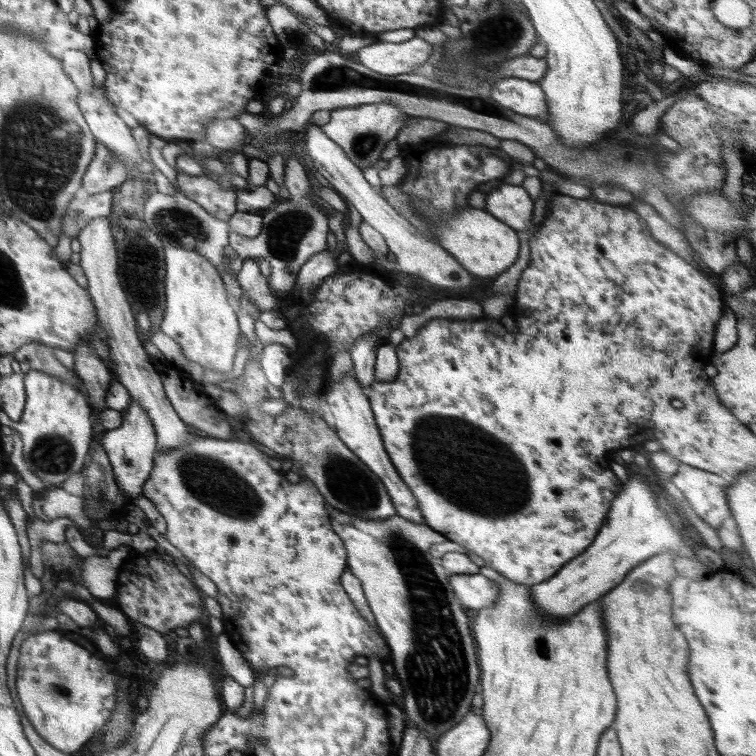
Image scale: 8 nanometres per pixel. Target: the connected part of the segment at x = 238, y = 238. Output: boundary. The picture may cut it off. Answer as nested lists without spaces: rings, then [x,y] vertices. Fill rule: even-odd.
[[[294,151],[292,157],[285,163],[284,186],[290,196],[286,200],[276,202],[274,206],[261,213],[263,225],[258,236],[248,238],[235,232],[229,233],[229,245],[240,257],[259,258],[267,263],[268,288],[274,295],[293,292],[302,266],[312,256],[327,249],[326,238],[330,230],[328,228],[329,214],[308,197],[313,193],[312,185],[306,174],[306,166]]]

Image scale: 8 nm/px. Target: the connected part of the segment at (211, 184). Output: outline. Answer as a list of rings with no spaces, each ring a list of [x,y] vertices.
[[[178,171],[177,184],[184,196],[197,202],[218,220],[227,222],[236,211],[236,190],[223,189],[216,180],[205,174],[193,175]]]

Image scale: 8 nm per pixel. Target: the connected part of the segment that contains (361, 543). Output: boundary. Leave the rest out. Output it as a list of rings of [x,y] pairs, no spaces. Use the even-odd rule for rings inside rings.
[[[330,508],[330,524],[333,528],[334,533],[342,540],[346,550],[346,565],[351,570],[351,573],[360,580],[363,593],[365,594],[366,600],[368,601],[369,607],[375,616],[375,621],[378,624],[379,631],[387,641],[387,645],[390,649],[390,662],[393,664],[395,670],[395,678],[402,685],[403,695],[404,695],[404,706],[402,707],[403,713],[405,714],[405,730],[408,727],[417,728],[418,731],[430,732],[428,737],[434,736],[430,739],[438,739],[442,736],[444,730],[450,731],[450,728],[456,726],[464,714],[470,710],[470,702],[472,702],[472,696],[476,692],[476,685],[480,680],[481,668],[478,666],[479,658],[477,657],[477,647],[475,640],[473,638],[472,630],[468,626],[468,616],[464,614],[463,604],[460,602],[460,599],[456,596],[456,593],[451,587],[448,573],[441,566],[441,561],[437,558],[432,557],[428,552],[428,549],[432,544],[440,544],[447,539],[440,535],[435,530],[432,530],[426,524],[418,524],[412,522],[408,519],[403,519],[402,516],[394,515],[389,519],[382,520],[368,520],[361,519],[358,517],[353,517],[343,512],[340,512],[338,509]]]

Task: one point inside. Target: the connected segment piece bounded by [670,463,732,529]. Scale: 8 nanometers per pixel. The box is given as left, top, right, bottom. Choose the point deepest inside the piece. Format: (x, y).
(705, 491)

